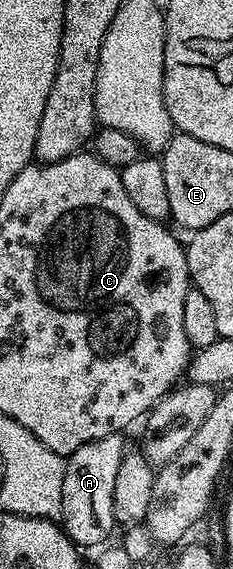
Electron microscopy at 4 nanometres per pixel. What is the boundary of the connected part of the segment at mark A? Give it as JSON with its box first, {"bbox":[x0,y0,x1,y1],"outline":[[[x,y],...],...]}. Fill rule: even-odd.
{"bbox":[61,433,125,546],"outline":[[[118,433],[93,443],[77,447],[65,461],[65,479],[61,479],[61,528],[76,546],[102,546],[117,522],[113,515],[113,483],[117,479],[117,467],[121,463],[125,446]]]}

